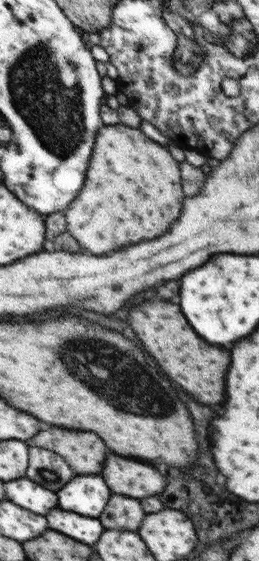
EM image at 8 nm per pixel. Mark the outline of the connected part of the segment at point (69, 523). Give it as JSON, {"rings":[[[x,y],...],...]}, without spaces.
{"rings":[[[53,508],[47,516],[49,528],[57,530],[77,542],[83,544],[95,544],[103,532],[103,526],[99,520],[95,518],[87,518],[87,516],[79,516],[75,512],[63,512],[59,508]]]}

